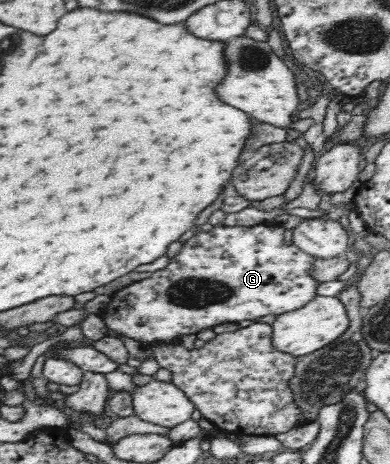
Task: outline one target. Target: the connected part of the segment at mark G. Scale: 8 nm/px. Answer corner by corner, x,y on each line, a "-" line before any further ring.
275,222
250,227
214,225
208,232
198,232
183,243
180,252
169,263
149,278
120,288
99,315
107,327
107,335
130,337
148,346
152,343
176,344
182,335
197,334
218,323
237,323
244,319
255,320
264,315
280,315
304,307
316,296
319,281
309,274
312,257
298,249
293,242
284,242
282,226

